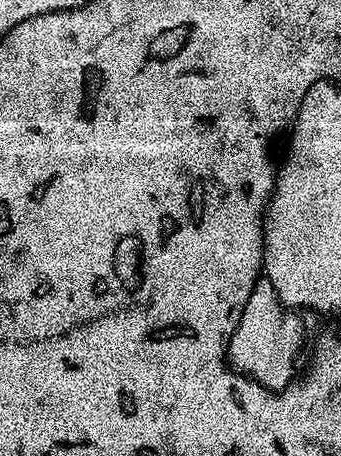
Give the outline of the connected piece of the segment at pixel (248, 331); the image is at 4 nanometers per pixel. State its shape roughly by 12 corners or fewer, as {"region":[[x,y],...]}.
{"region":[[258,278],[229,340],[232,371],[269,392],[294,383],[300,315]]}

